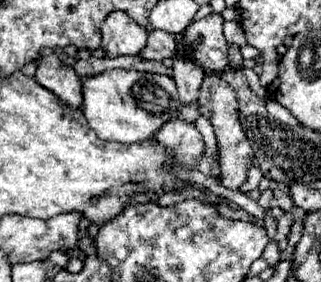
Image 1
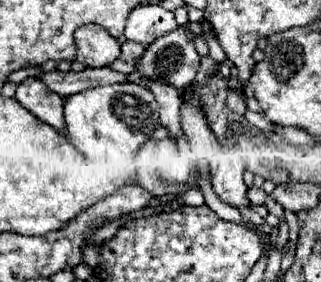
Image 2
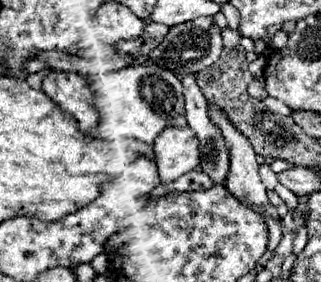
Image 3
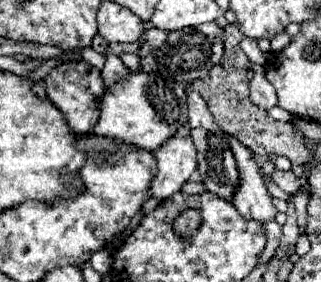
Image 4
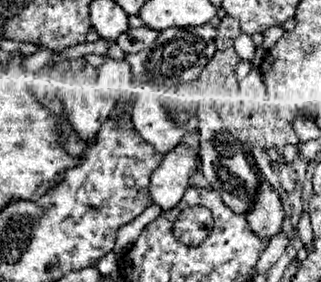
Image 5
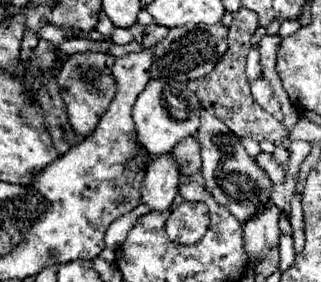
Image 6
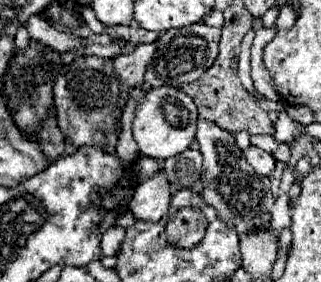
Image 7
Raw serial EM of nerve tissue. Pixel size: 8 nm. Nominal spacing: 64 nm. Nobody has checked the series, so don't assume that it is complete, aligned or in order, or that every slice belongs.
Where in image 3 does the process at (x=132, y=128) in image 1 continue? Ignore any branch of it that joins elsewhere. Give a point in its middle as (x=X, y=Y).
(x=139, y=101)

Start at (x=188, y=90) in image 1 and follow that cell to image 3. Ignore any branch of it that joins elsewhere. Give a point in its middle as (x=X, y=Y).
(x=214, y=156)

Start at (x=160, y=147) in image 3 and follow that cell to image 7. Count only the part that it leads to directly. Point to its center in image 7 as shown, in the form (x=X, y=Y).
(x=150, y=202)

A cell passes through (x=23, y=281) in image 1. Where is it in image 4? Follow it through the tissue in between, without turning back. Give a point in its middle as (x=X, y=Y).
(x=66, y=281)

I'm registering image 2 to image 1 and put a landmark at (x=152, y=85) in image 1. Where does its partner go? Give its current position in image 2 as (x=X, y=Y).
(x=129, y=98)

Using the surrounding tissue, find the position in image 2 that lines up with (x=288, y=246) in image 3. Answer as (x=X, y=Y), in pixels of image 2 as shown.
(x=278, y=260)

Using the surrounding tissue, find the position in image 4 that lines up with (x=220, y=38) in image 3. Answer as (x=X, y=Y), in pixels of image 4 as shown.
(x=222, y=43)

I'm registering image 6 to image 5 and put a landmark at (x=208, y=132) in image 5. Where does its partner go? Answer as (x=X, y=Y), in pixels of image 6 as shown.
(x=205, y=129)

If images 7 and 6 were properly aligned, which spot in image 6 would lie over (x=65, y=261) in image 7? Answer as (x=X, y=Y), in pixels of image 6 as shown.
(x=65, y=254)

